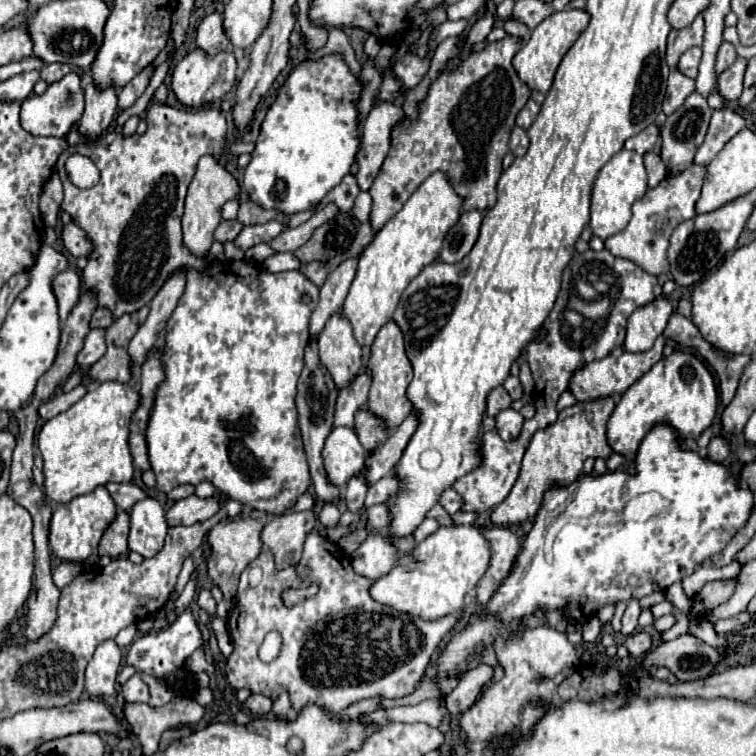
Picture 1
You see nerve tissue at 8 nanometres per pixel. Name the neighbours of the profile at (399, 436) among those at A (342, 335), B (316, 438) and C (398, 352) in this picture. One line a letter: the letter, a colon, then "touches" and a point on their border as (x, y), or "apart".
A: apart
B: apart
C: touches (402, 421)

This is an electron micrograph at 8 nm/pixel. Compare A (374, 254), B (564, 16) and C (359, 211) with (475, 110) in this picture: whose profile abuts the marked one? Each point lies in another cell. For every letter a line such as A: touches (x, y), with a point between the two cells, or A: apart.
A: touches (419, 186)
B: touches (516, 71)
C: touches (371, 204)

